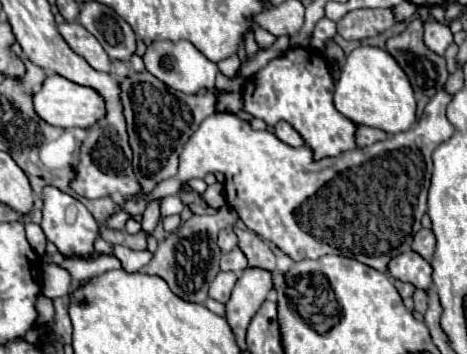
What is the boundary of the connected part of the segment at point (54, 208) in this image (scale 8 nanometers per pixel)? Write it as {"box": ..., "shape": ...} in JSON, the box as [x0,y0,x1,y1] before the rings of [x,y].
{"box":[40,186,98,258],"shape":[[[44,186],[42,200],[44,200],[44,206],[42,206],[42,224],[40,226],[46,234],[46,238],[50,242],[54,242],[64,256],[70,256],[70,254],[78,254],[84,258],[94,256],[92,244],[98,236],[98,224],[92,218],[92,214],[86,210],[86,206],[78,198],[70,196],[68,192],[58,190],[56,186]]]}

